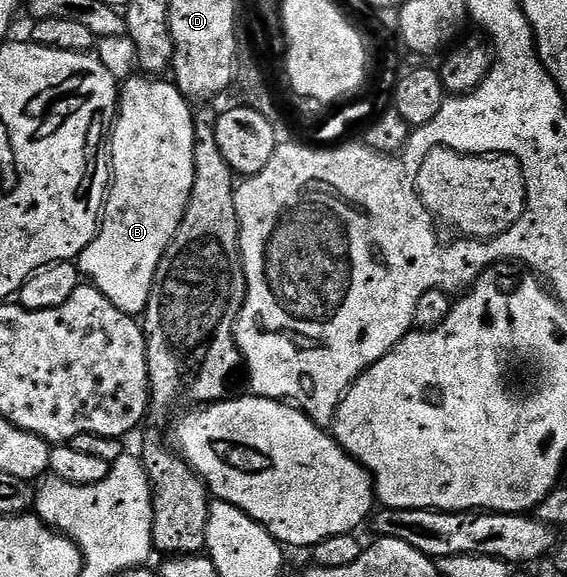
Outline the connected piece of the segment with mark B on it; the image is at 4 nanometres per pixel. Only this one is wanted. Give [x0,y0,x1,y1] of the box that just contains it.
[79,75,195,315]

